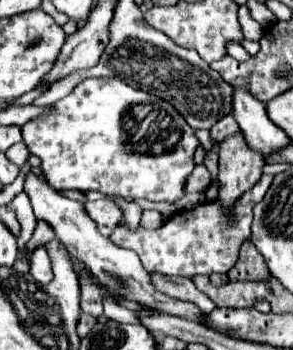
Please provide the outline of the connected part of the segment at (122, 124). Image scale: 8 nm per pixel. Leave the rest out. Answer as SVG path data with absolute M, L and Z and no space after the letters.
M84 79L72 93L54 103L54 111L40 115L22 127L24 143L30 153L42 159L42 171L54 189L100 191L104 195L120 195L148 201L176 203L184 197L184 181L194 169L194 151L198 137L184 117L156 95L126 85L120 79Z

